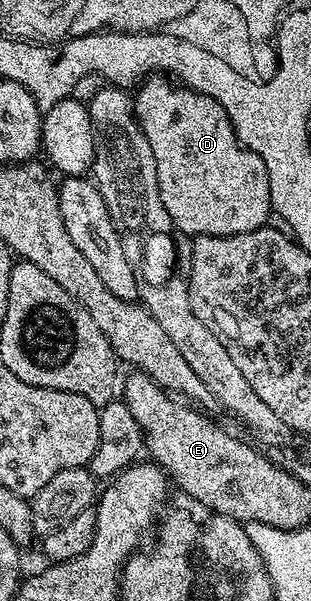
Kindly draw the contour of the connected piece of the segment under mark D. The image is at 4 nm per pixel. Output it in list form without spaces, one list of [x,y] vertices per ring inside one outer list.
[[[153,74],[147,77],[135,89],[134,103],[136,106],[136,122],[146,134],[146,138],[150,142],[150,150],[154,150],[156,173],[158,174],[158,190],[162,194],[162,206],[166,206],[166,214],[170,214],[172,227],[177,233],[185,232],[188,238],[198,236],[233,236],[234,234],[246,234],[250,230],[258,230],[269,223],[268,216],[271,217],[273,211],[272,199],[270,198],[270,174],[266,170],[266,162],[262,162],[262,158],[258,158],[258,154],[254,154],[249,148],[244,147],[240,143],[240,139],[236,137],[234,126],[230,122],[226,110],[222,110],[220,103],[209,96],[203,96],[201,92],[192,91],[191,88],[177,86],[164,74]]]

